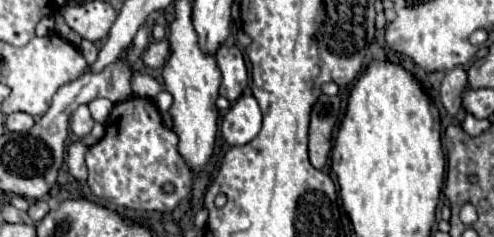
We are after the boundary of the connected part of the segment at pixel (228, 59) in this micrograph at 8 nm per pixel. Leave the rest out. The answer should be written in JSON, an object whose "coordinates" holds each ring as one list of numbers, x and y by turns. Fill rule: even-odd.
{"coordinates":[[222,45,216,53,216,63,222,73,220,95,234,103,242,91,248,87,248,69,244,63,244,55,238,47]]}

